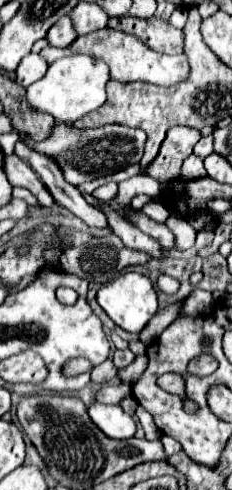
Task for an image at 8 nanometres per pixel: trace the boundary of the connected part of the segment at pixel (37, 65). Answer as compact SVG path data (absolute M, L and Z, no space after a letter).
M29 54L21 60L19 68L17 68L17 82L21 82L21 86L31 86L33 82L37 82L39 78L45 76L49 64L45 62L45 58L41 54Z

